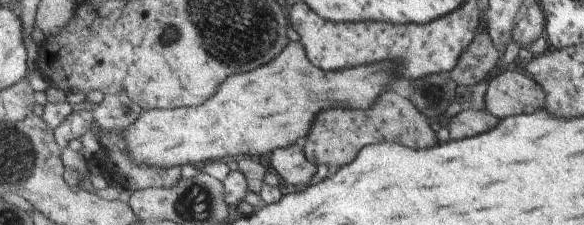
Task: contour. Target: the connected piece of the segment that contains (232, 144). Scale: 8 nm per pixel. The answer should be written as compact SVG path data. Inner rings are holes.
M290 42L287 50L271 64L261 66L253 72L231 76L218 92L207 103L197 108L179 108L179 110L145 110L141 118L120 132L130 158L137 165L150 165L157 169L169 169L189 164L199 167L199 162L221 162L221 158L235 156L245 158L249 155L272 154L279 148L291 146L299 138L309 134L313 118L329 106L339 108L371 108L375 100L385 92L385 84L393 80L395 66L393 64L373 64L349 68L343 72L323 72L313 66L305 54L301 42Z

